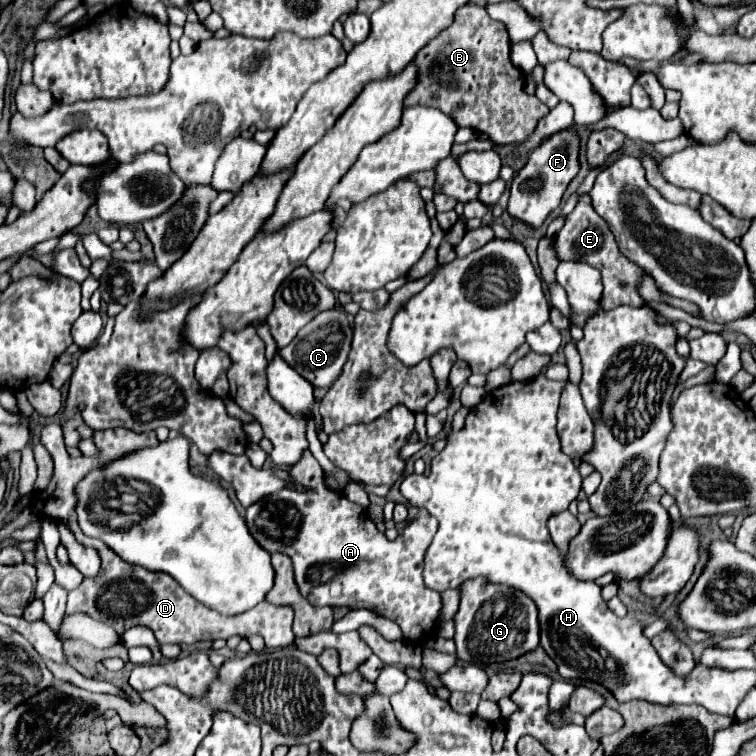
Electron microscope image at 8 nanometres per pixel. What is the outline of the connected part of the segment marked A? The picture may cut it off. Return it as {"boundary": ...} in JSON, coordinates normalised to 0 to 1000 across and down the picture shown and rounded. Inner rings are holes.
{"boundary":[[[410,593],[402,595],[399,608],[384,619],[384,630],[407,651],[394,653],[386,646],[376,646],[352,656],[325,675],[325,690],[331,706],[347,725],[354,730],[368,728],[386,738],[399,788],[413,802],[497,807],[503,815],[521,820],[542,849],[558,852],[571,844],[585,812],[585,791],[579,783],[563,778],[558,754],[563,728],[579,704],[577,685],[553,683],[519,717],[500,704],[479,669],[426,640],[429,624]]]}

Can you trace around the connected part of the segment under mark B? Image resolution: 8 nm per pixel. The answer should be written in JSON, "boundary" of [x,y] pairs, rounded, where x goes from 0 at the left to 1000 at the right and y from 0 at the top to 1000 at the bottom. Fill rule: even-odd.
{"boundary":[[[614,5],[598,34],[566,56],[548,77],[553,106],[534,130],[534,140],[571,140],[593,151],[606,167],[643,177],[653,190],[690,188],[704,177],[709,159],[728,146],[693,119],[693,98],[675,82],[675,50],[664,29],[651,26],[638,8]]]}

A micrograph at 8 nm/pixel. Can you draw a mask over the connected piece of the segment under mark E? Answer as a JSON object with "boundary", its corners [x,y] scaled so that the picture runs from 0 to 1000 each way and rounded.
{"boundary":[[[770,257],[762,275],[751,283],[746,302],[735,312],[735,331],[738,331],[741,344],[767,344],[767,347],[775,347],[783,354],[794,357],[796,376],[799,376],[799,392],[794,397],[794,405],[799,410],[810,410],[820,402],[831,402],[831,405],[841,405],[841,407],[854,402],[852,394],[847,392],[844,381],[847,381],[849,368],[857,362],[844,349],[836,349],[836,344],[831,344],[820,333],[815,315],[810,312],[804,296],[783,275],[783,265],[778,257]]]}

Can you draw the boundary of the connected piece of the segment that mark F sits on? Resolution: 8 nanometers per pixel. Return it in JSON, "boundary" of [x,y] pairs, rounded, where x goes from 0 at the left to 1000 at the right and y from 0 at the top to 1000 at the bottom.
{"boundary":[[[743,172],[733,177],[725,188],[720,188],[701,204],[696,220],[677,235],[672,283],[696,294],[704,302],[714,302],[728,280],[741,272],[749,246],[765,230],[765,225],[765,177],[759,172]]]}

